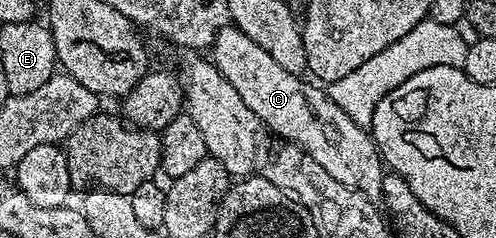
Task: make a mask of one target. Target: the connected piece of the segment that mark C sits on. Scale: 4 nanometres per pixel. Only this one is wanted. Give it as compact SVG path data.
M233 24L226 25L216 35L212 53L214 67L221 72L224 80L228 80L228 84L232 84L232 88L236 88L236 92L240 92L240 100L244 100L244 104L252 108L265 129L267 126L272 133L279 134L282 140L298 146L305 154L312 156L312 160L316 160L316 164L320 164L320 168L324 168L324 172L331 174L335 180L340 180L340 184L361 190L371 200L381 199L384 163L373 137L363 127L356 125L348 112L337 106L321 85L313 81L301 82L303 79L299 75L280 68L280 64L276 64L276 60L272 60L272 56L268 56L268 52L264 52L260 44L256 44L256 40L252 40Z

